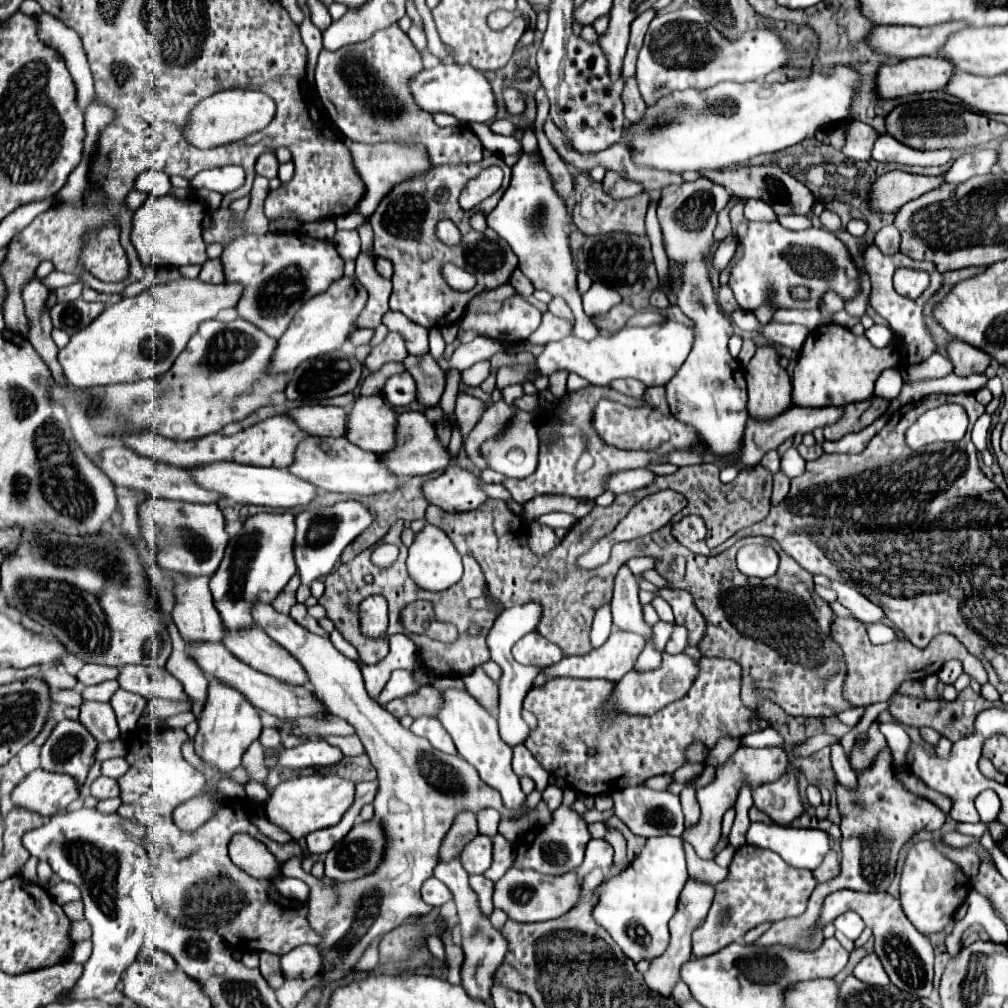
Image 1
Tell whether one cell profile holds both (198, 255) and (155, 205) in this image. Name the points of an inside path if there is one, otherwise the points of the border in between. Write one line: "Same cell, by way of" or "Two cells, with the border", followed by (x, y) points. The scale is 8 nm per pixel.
Same cell, by way of (190, 253)

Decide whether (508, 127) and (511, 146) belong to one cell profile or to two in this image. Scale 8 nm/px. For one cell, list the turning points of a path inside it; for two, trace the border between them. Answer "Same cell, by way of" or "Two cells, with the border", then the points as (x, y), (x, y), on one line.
Two cells, with the border (489, 125), (490, 130), (494, 132), (494, 134), (499, 134), (502, 136), (513, 136)

